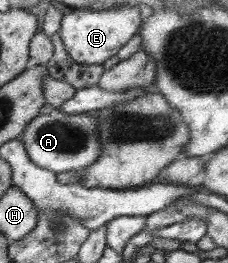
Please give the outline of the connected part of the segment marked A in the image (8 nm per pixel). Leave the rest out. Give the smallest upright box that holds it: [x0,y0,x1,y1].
[20,110,101,173]

